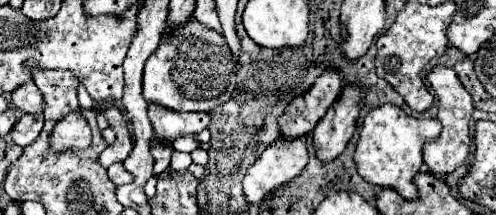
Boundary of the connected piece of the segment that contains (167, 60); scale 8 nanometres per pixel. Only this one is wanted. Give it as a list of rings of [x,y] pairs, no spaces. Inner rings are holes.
[[[191,17],[187,23],[177,25],[171,35],[161,35],[159,47],[145,63],[143,95],[147,101],[161,103],[175,111],[211,111],[231,97],[235,71],[237,61],[225,37]]]

